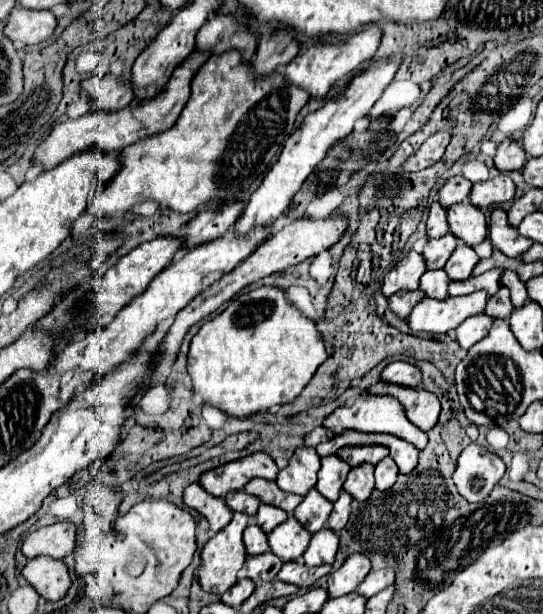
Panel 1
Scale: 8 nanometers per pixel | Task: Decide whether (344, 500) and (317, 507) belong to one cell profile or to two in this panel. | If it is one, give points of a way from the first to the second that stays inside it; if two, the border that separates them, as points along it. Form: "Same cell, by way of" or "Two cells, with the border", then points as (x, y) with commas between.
Two cells, with the border (326, 527), (327, 520), (329, 519), (331, 512), (333, 511), (333, 503)

